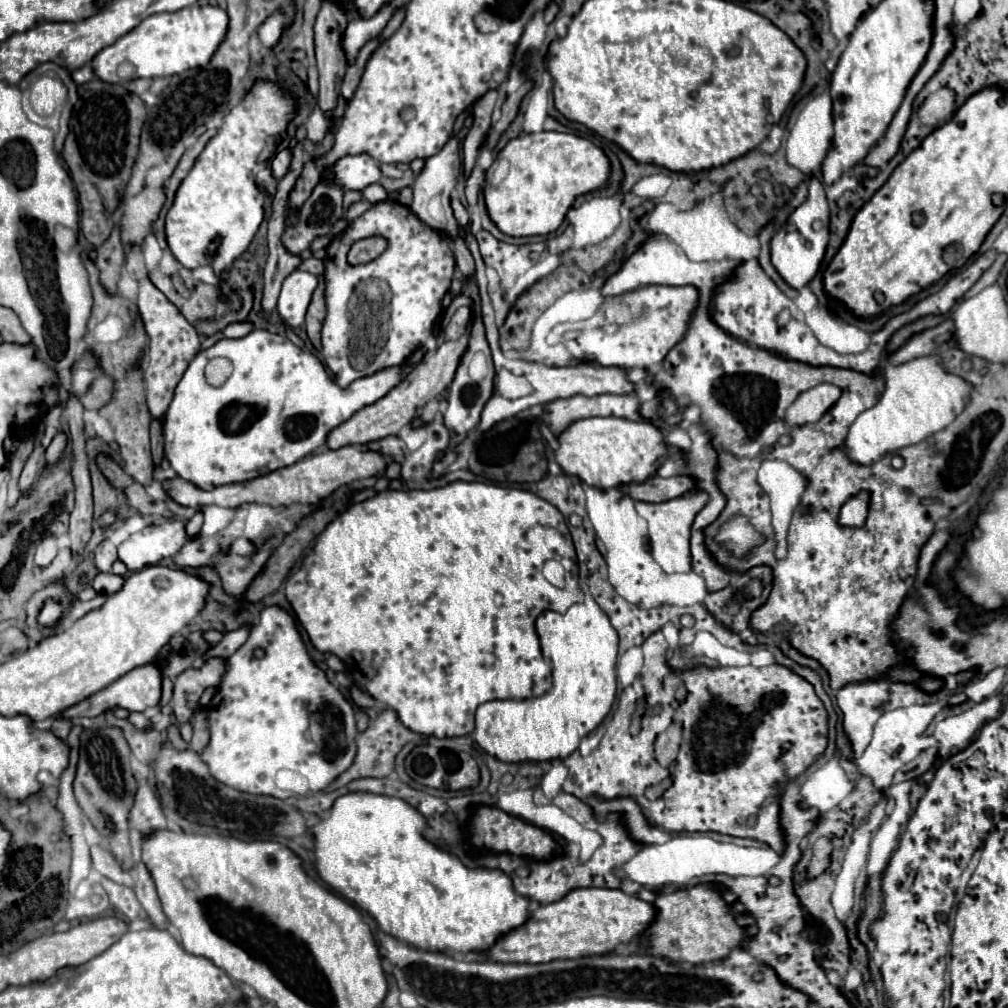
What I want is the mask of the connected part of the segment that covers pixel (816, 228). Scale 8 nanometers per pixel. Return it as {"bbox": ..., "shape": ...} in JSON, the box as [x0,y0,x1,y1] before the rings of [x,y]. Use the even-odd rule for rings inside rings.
{"bbox":[771,177,829,289],"shape":[[[817,177],[809,181],[809,197],[803,205],[799,205],[787,219],[787,225],[779,229],[779,233],[771,239],[771,261],[777,273],[785,279],[785,283],[793,289],[801,289],[809,285],[809,281],[819,271],[825,249],[829,243],[829,205],[825,199],[823,185]]]}

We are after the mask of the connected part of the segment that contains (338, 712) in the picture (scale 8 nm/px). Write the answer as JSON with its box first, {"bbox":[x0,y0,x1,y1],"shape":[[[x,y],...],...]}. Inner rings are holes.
{"bbox":[201,605,357,799],"shape":[[[277,605],[265,607],[259,615],[259,623],[251,627],[251,633],[245,645],[241,645],[225,663],[227,663],[227,669],[221,679],[221,685],[217,687],[215,697],[207,705],[211,739],[201,753],[201,759],[207,763],[211,775],[217,781],[237,791],[287,799],[289,795],[295,795],[295,793],[289,793],[277,787],[275,783],[277,771],[289,769],[303,775],[313,795],[323,791],[331,781],[335,781],[343,771],[351,767],[357,753],[355,709],[343,697],[343,693],[335,685],[331,685],[325,671],[313,663],[303,643],[303,637],[297,629],[295,619],[285,609]],[[253,647],[263,647],[265,655],[261,659],[253,657]]]}

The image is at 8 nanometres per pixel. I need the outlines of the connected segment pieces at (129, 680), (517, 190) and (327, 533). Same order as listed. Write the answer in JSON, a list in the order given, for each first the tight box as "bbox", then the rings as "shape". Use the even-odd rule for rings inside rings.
[{"bbox":[63,645,171,719],"shape":[[[165,645],[155,661],[151,661],[147,665],[141,665],[141,667],[135,667],[133,671],[129,671],[127,675],[117,679],[109,687],[97,691],[93,697],[89,697],[89,699],[73,705],[71,709],[67,709],[63,713],[63,717],[71,717],[71,719],[73,717],[97,717],[97,715],[103,715],[105,711],[111,711],[115,707],[121,707],[121,709],[127,709],[127,711],[145,711],[147,707],[157,707],[159,699],[161,699],[161,681],[163,681],[161,661],[165,661],[169,657],[169,651],[171,651],[171,647]]]},{"bbox":[485,131,611,237],"shape":[[[557,131],[523,133],[507,143],[507,147],[497,155],[495,163],[487,171],[489,185],[485,187],[485,203],[491,219],[503,233],[513,237],[547,235],[559,229],[559,225],[563,223],[567,211],[571,209],[577,197],[607,187],[609,175],[611,175],[611,163],[607,155],[589,139],[583,139],[573,133],[557,133]]]},{"bbox":[285,481,583,737],"shape":[[[455,481],[445,487],[437,487],[429,491],[387,489],[387,491],[375,493],[371,499],[349,505],[325,527],[325,531],[315,539],[313,547],[307,551],[307,555],[299,563],[297,571],[293,571],[287,577],[285,595],[289,603],[293,605],[297,619],[309,633],[311,643],[319,651],[329,651],[337,655],[345,663],[345,671],[357,683],[357,687],[361,687],[371,697],[385,703],[387,707],[395,709],[403,725],[409,727],[411,731],[423,733],[423,735],[435,735],[435,737],[469,735],[473,731],[475,709],[481,703],[487,703],[493,699],[531,699],[549,691],[551,675],[541,655],[535,619],[543,611],[565,613],[573,603],[579,603],[583,599],[583,591],[577,579],[577,555],[573,549],[573,541],[569,539],[569,529],[563,515],[551,503],[547,503],[539,495],[533,495],[531,491],[513,489],[513,487],[497,487],[487,483],[465,483],[465,481]],[[551,557],[565,567],[565,589],[553,587],[541,573],[543,563]]]}]

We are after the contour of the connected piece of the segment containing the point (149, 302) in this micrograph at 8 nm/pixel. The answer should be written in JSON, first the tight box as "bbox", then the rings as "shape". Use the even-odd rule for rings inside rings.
{"bbox":[125,247,201,419],"shape":[[[131,247],[125,259],[125,271],[137,281],[139,285],[139,315],[149,337],[149,351],[147,351],[147,367],[143,371],[145,387],[147,387],[147,405],[153,419],[163,419],[169,399],[173,399],[173,387],[177,387],[177,379],[185,373],[185,367],[193,361],[193,357],[201,351],[201,339],[195,327],[181,315],[181,311],[151,283],[149,271],[143,263],[141,247]]]}

